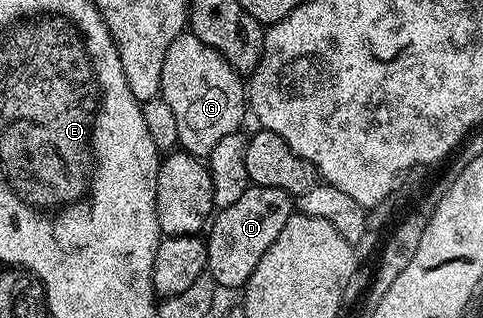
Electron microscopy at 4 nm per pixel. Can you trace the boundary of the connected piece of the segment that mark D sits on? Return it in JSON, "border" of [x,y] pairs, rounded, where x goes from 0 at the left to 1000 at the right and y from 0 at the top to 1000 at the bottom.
{"border":[[[518,579],[511,601],[503,601],[489,638],[478,651],[449,657],[437,704],[431,711],[429,755],[429,858],[441,887],[460,912],[505,912],[520,877],[520,852],[536,840],[536,814],[553,802],[553,777],[569,764],[578,726],[594,714],[594,689],[611,667],[611,632],[600,610],[569,588],[545,588]]]}

